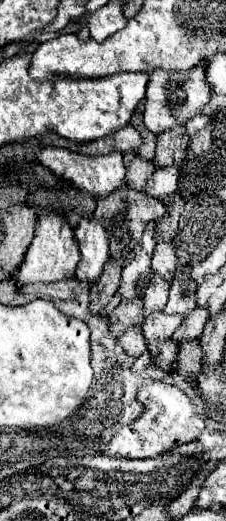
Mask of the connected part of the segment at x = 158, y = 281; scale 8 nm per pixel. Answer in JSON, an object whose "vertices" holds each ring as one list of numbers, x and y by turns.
{"vertices":[[152,274,152,282,144,294,144,314,154,314,160,312,166,306,168,300,168,288,170,284,166,280,162,280,158,274]]}

